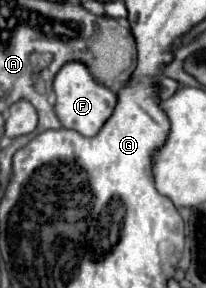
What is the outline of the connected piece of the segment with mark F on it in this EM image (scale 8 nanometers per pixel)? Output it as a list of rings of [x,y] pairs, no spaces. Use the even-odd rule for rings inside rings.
[[[76,61],[64,65],[58,71],[54,79],[54,91],[56,91],[56,117],[66,129],[74,129],[84,137],[96,135],[102,129],[102,125],[110,119],[118,103],[118,97],[108,87],[96,83],[88,69]]]

